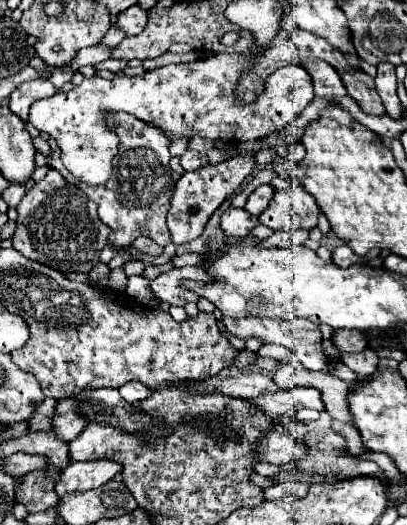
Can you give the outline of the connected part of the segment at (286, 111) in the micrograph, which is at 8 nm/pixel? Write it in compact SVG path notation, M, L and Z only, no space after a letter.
M221 53L193 63L179 63L145 71L141 77L119 75L115 79L83 79L83 83L73 87L69 93L57 91L53 97L33 103L29 109L29 123L57 141L63 153L61 161L73 177L89 185L103 185L111 177L111 161L117 153L119 139L105 127L101 109L125 111L161 129L169 141L189 141L197 135L213 141L237 143L263 139L275 131L281 131L315 97L309 73L299 65L289 65L269 75L265 83L265 95L261 95L257 103L239 105L233 89L247 65L247 55Z

